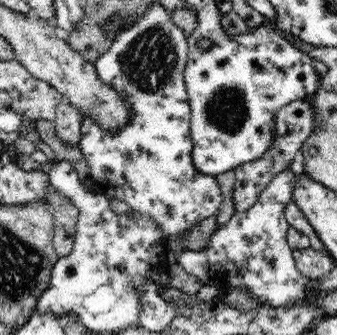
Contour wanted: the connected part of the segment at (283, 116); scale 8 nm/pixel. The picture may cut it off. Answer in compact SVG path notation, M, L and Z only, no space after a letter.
M297 99L283 106L276 112L275 138L273 144L269 146L269 151L257 160L241 163L235 171L236 183L232 192L232 203L235 212L247 212L256 200L259 200L261 192L267 188L272 178L283 171L287 171L289 163L293 157L300 152L301 146L305 139L312 133L314 129L313 113L311 113L311 105L309 100Z

